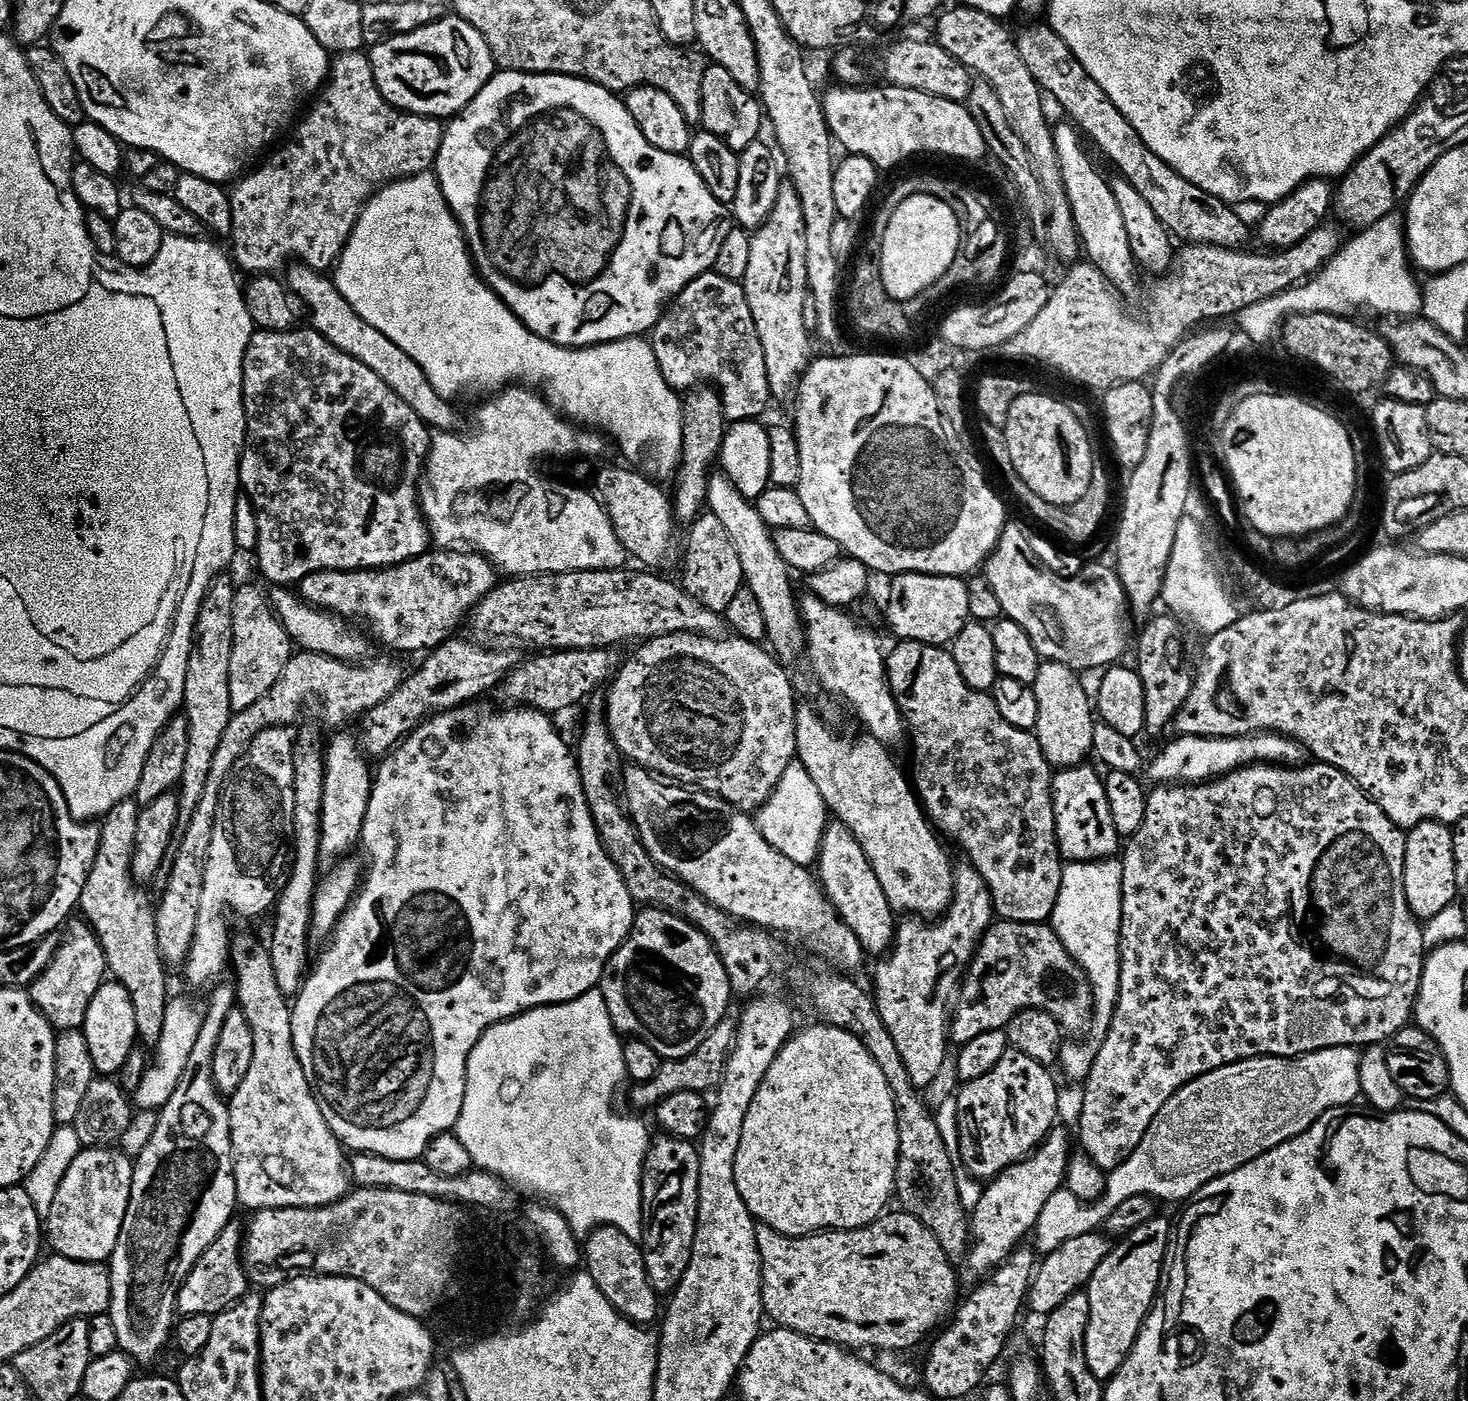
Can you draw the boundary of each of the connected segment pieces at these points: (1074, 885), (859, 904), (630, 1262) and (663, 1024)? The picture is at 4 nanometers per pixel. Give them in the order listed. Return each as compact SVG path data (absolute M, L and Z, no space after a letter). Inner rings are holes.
M1116 858L1095 864L1069 863L1064 869L1062 890L1050 921L1062 946L1066 946L1090 982L1094 1024L1096 1020L1097 1037L1100 1038L1108 1035L1120 998L1120 934L1124 922L1121 878L1122 864Z
M832 822L824 829L818 857L818 883L837 917L853 932L869 957L883 957L891 949L898 927L886 890L870 866L862 846L845 824Z
M597 1228L595 1232L588 1233L582 1256L586 1261L586 1271L594 1278L598 1290L602 1290L606 1302L610 1302L620 1316L641 1326L652 1326L656 1315L658 1320L662 1312L662 1300L650 1286L644 1249L637 1241L616 1228Z
M641 907L637 911L623 946L608 959L598 990L604 995L612 1026L617 1033L648 1043L661 1061L681 1060L694 1054L694 1050L698 1050L698 1046L702 1046L702 1042L706 1042L712 1031L726 1019L728 1007L734 1001L726 966L710 937L689 920L662 908Z

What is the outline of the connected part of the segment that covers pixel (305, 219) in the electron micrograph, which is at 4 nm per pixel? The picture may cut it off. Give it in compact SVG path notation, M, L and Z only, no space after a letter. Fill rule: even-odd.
M363 51L342 52L331 61L330 79L327 81L322 95L312 106L312 113L304 121L301 119L295 125L295 128L297 128L296 133L292 136L292 141L289 144L282 145L257 172L250 173L251 171L249 171L243 178L237 179L234 184L236 189L234 187L231 189L230 195L232 198L232 209L234 210L234 226L232 227L232 235L230 237L230 243L233 244L232 252L230 248L230 256L234 261L235 267L241 273L276 274L279 273L278 270L280 267L282 267L281 269L285 267L284 260L288 259L288 261L293 260L306 265L308 268L313 268L315 272L327 273L335 265L336 261L339 260L340 255L344 253L344 247L348 244L350 234L354 230L354 226L360 217L360 212L368 200L376 195L379 189L383 188L386 184L392 183L393 180L405 180L408 176L420 176L427 173L435 165L440 153L440 147L444 141L445 125L439 119L431 116L416 116L413 112L405 112L402 108L395 108L380 93L378 82L374 78L371 59Z

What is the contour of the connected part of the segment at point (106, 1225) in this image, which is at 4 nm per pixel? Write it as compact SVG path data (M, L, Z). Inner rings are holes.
M112 1146L84 1148L78 1158L70 1162L70 1170L66 1170L66 1178L62 1178L62 1186L58 1186L58 1195L54 1197L54 1206L50 1206L50 1214L46 1217L46 1240L52 1243L51 1251L87 1264L111 1261L112 1251L118 1246L118 1238L122 1234L122 1222L126 1222L133 1178L134 1160L121 1150Z

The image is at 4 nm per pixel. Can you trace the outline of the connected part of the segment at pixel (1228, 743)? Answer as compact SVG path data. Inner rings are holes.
M1275 734L1231 738L1180 736L1153 762L1152 776L1156 782L1179 782L1181 785L1191 786L1211 782L1238 768L1257 762L1296 766L1305 759L1305 756L1304 749L1296 741Z

